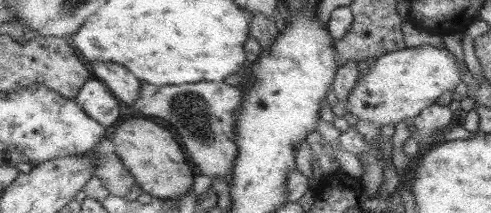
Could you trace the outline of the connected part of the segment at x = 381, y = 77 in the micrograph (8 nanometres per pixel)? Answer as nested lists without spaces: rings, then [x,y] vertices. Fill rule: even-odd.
[[[419,45],[398,49],[374,59],[375,65],[360,77],[342,103],[359,122],[373,122],[383,128],[413,119],[461,82],[461,69],[453,54],[444,47]]]

